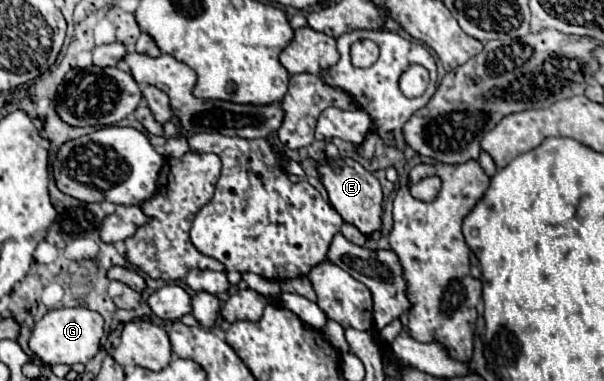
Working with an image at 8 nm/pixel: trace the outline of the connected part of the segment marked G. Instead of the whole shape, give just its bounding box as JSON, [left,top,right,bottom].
[29,308,103,364]

